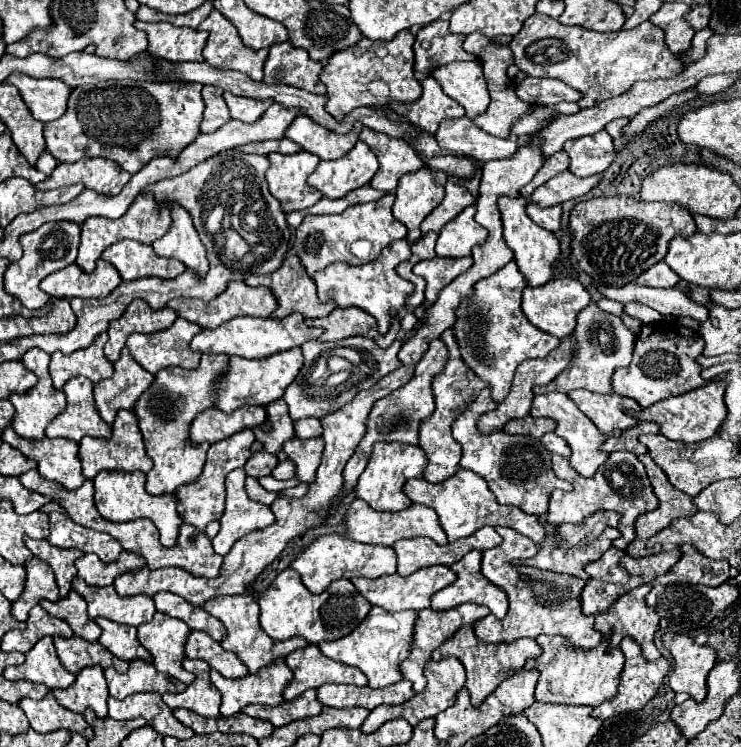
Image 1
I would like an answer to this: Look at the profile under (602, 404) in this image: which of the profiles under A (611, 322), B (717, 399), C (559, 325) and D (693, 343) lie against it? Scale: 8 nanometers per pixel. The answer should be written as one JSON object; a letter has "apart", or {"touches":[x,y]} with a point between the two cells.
{"A":{"touches":[590,391]},"B":{"touches":[636,415]},"C":"apart","D":{"touches":[628,397]}}

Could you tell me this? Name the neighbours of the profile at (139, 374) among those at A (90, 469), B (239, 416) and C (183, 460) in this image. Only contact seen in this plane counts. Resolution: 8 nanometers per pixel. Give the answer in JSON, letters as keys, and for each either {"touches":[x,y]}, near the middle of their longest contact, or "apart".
{"A":{"touches":[120,410]},"B":"apart","C":{"touches":[142,392]}}

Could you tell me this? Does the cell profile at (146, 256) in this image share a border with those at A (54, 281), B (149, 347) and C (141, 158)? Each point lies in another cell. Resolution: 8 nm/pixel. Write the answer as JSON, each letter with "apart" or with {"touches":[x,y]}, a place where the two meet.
{"A":{"touches":[113,266]},"B":"apart","C":"apart"}

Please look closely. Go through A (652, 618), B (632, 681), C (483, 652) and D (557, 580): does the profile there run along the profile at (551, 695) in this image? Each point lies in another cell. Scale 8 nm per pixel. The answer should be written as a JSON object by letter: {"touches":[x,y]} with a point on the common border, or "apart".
{"A":{"touches":[608,643]},"B":{"touches":[619,680]},"C":{"touches":[539,648]},"D":{"touches":[567,643]}}

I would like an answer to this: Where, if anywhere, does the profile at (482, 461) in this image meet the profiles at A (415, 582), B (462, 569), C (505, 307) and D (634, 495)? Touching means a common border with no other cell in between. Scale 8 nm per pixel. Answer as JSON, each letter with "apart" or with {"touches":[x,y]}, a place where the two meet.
{"A":"apart","B":"apart","C":{"touches":[491,395]},"D":{"touches":[559,489]}}

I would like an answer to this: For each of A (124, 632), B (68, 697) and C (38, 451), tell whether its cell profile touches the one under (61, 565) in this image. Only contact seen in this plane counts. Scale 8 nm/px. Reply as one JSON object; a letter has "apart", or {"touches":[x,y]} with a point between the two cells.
{"A":"apart","B":"apart","C":"apart"}

